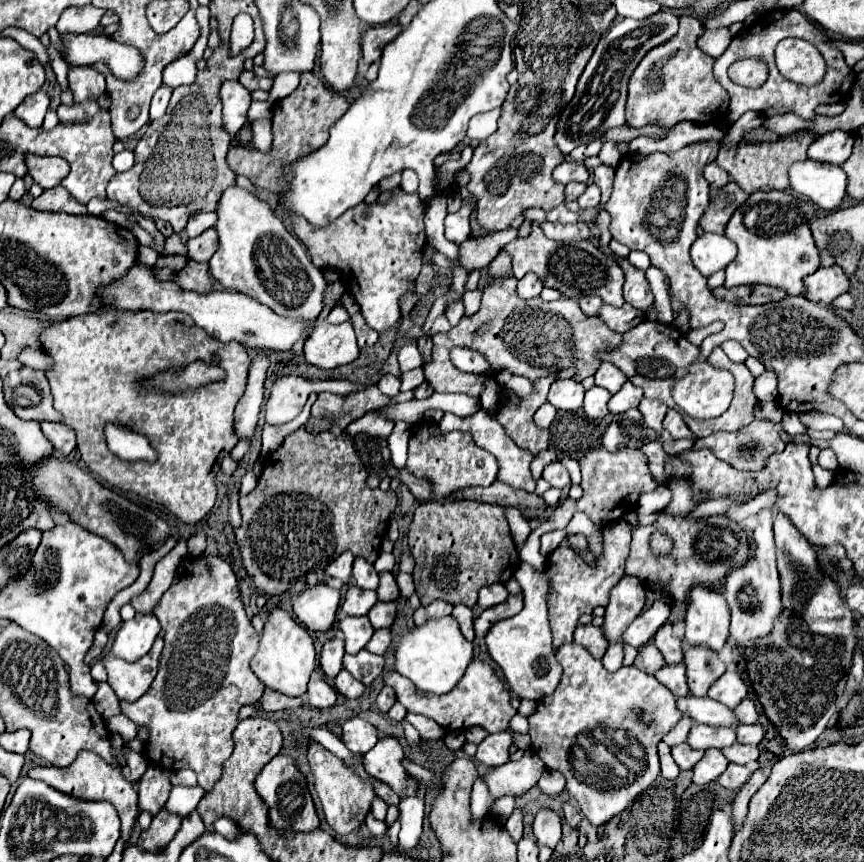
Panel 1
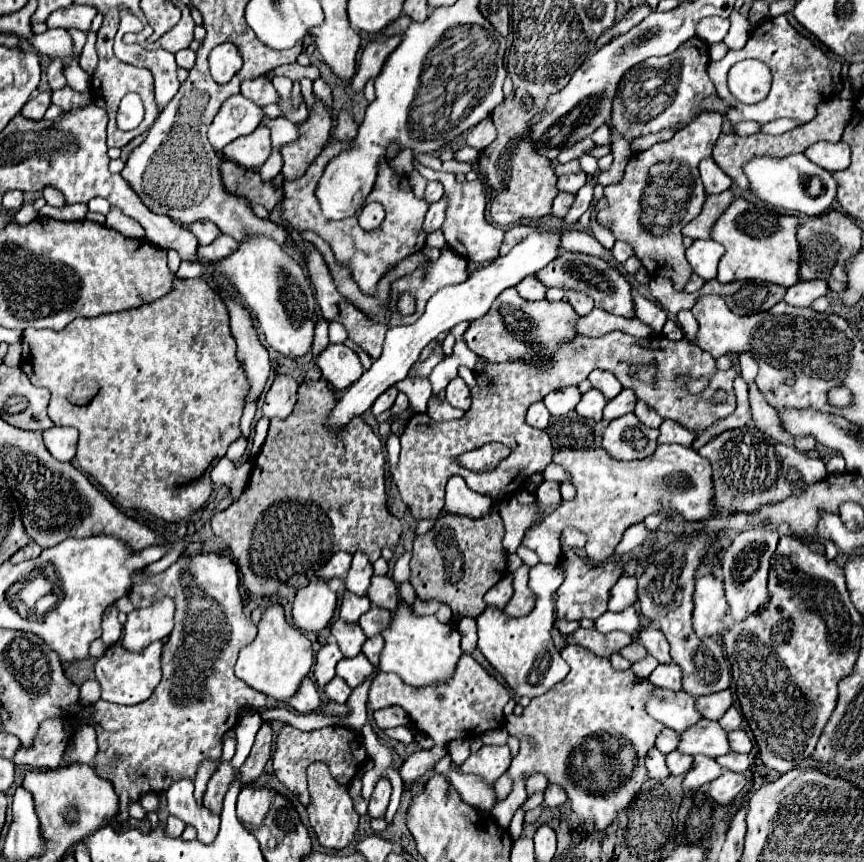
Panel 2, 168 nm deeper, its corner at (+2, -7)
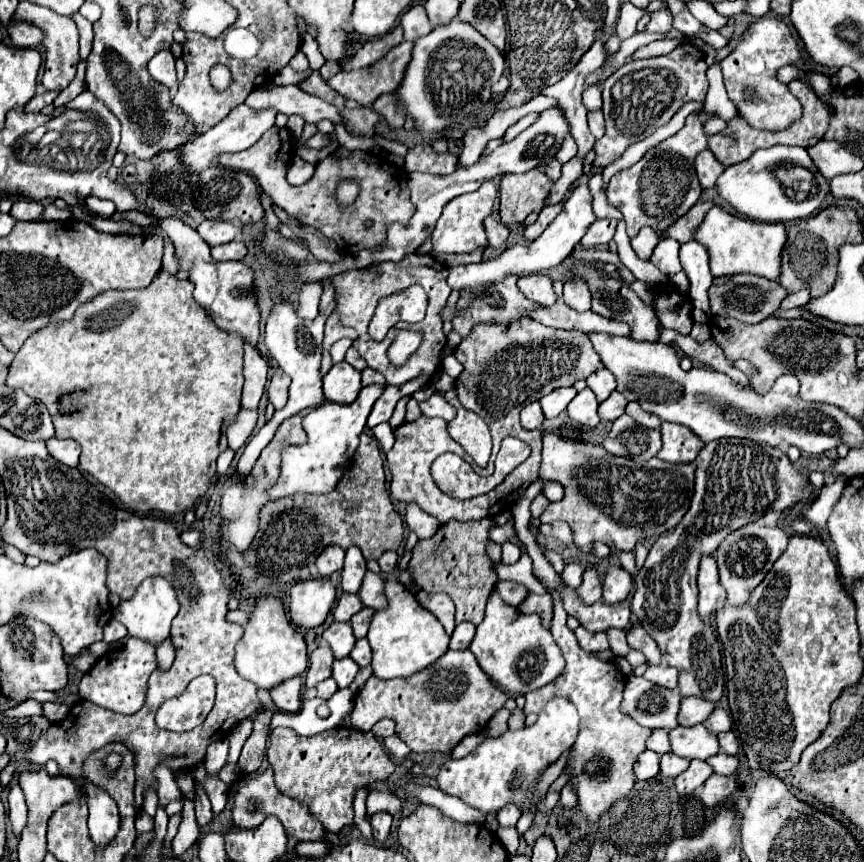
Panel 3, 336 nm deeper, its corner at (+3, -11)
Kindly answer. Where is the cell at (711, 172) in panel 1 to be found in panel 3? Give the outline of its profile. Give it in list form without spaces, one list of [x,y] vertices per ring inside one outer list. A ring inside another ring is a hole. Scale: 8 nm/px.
[[[706,149],[706,151],[702,151],[702,153],[696,155],[694,169],[696,169],[696,175],[698,175],[702,187],[714,187],[720,171],[724,171],[724,165],[718,163],[714,159],[714,155]]]

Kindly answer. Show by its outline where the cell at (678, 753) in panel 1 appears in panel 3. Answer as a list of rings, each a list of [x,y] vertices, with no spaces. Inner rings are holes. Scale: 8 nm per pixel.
[[[664,753],[664,755],[660,755],[660,773],[664,777],[676,777],[688,767],[688,763],[690,763],[688,759],[680,759],[678,755]]]

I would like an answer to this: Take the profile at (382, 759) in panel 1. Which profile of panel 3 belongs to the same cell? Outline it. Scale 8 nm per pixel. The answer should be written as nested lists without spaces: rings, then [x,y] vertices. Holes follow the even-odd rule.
[[[376,813],[370,819],[372,823],[372,831],[374,831],[374,839],[376,841],[386,841],[388,833],[390,833],[390,825],[392,825],[392,817],[388,813]]]

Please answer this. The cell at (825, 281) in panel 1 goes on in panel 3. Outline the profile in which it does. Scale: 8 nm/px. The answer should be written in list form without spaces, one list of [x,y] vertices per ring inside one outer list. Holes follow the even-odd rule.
[[[802,289],[802,291],[798,291],[798,293],[792,293],[792,295],[788,295],[788,297],[784,299],[784,303],[782,303],[782,309],[804,307],[804,305],[808,303],[808,299],[810,299],[810,291],[808,291],[808,289]]]

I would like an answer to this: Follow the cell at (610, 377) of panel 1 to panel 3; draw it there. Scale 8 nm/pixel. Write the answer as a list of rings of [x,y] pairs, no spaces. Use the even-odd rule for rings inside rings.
[[[600,369],[600,371],[592,373],[592,375],[586,379],[586,383],[588,383],[588,387],[596,393],[598,403],[602,403],[602,401],[616,389],[616,379],[614,379],[614,375],[612,375],[610,371],[606,371],[606,369]]]

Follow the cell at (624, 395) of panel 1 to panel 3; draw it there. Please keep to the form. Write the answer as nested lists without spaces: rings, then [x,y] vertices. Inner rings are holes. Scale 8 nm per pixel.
[[[612,391],[610,397],[598,405],[598,415],[600,415],[600,419],[602,419],[602,421],[614,421],[614,419],[618,419],[618,417],[624,413],[626,403],[628,403],[628,401],[624,399],[624,395],[620,395],[618,391]]]

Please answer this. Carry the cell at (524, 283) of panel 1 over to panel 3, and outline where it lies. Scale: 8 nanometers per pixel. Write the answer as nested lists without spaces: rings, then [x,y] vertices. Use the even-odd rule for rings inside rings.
[[[530,273],[518,279],[518,289],[534,303],[550,307],[556,303],[556,293],[552,289],[552,281],[544,273]]]

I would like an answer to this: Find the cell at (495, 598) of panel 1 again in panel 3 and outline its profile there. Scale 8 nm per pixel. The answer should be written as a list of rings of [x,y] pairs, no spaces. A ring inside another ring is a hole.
[[[498,581],[496,591],[504,599],[504,603],[508,603],[512,607],[518,607],[530,593],[528,587],[520,585],[520,583],[512,583],[512,581]]]

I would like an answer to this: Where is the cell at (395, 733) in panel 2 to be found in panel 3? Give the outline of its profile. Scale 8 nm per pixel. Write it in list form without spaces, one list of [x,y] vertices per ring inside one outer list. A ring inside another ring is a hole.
[[[396,735],[386,737],[386,739],[384,739],[384,745],[386,745],[386,749],[392,753],[392,757],[398,759],[398,761],[402,761],[402,759],[410,753],[410,747],[408,747],[400,737],[396,737]]]

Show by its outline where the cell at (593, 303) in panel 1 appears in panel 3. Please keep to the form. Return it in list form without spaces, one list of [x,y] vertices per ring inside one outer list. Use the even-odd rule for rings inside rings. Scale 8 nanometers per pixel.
[[[568,279],[564,283],[564,303],[570,305],[576,311],[588,311],[590,309],[590,289],[588,283],[582,279]]]

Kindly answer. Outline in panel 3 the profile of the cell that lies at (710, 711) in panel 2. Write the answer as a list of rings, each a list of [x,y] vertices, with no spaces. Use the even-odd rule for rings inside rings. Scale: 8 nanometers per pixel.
[[[682,697],[680,701],[680,711],[678,711],[678,725],[682,727],[692,727],[708,719],[712,713],[714,705],[708,703],[706,699],[694,699],[694,697]]]

